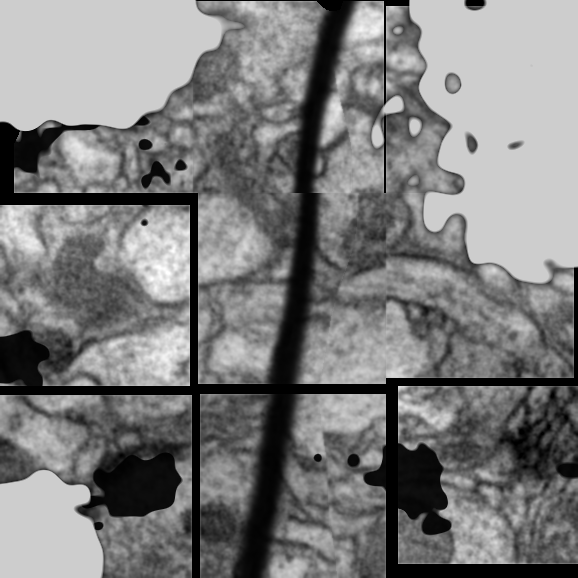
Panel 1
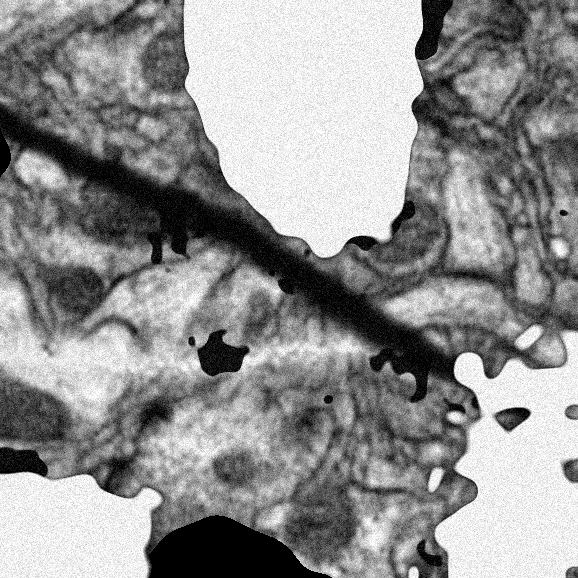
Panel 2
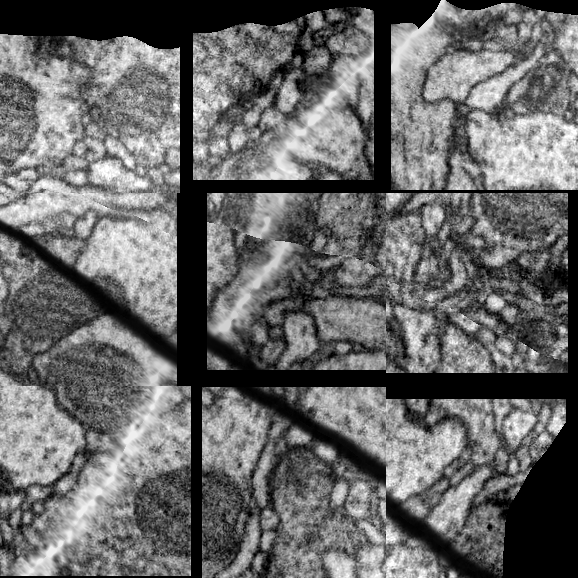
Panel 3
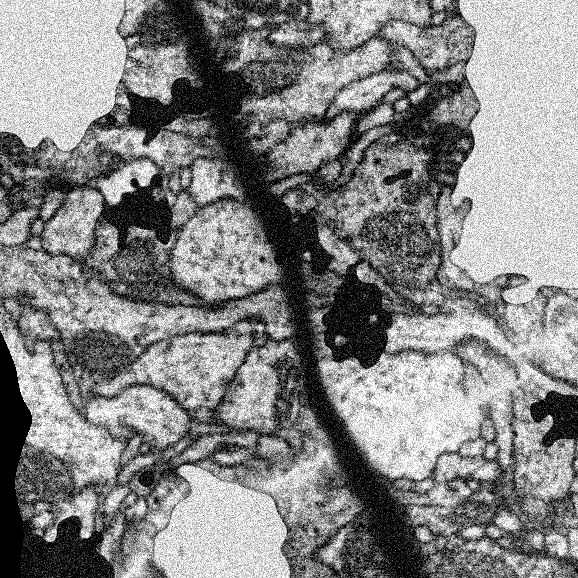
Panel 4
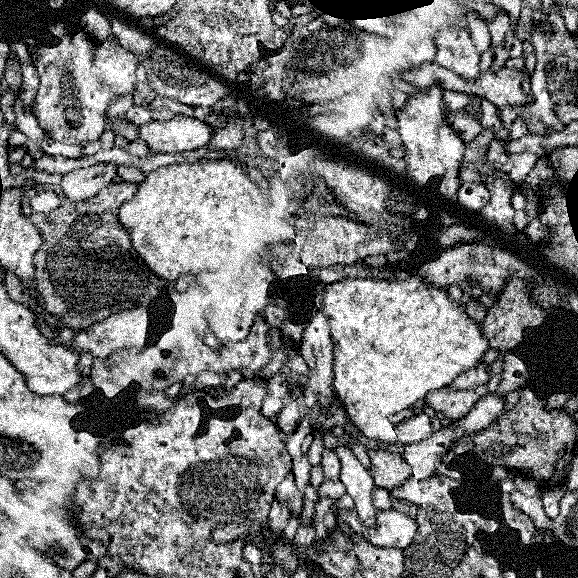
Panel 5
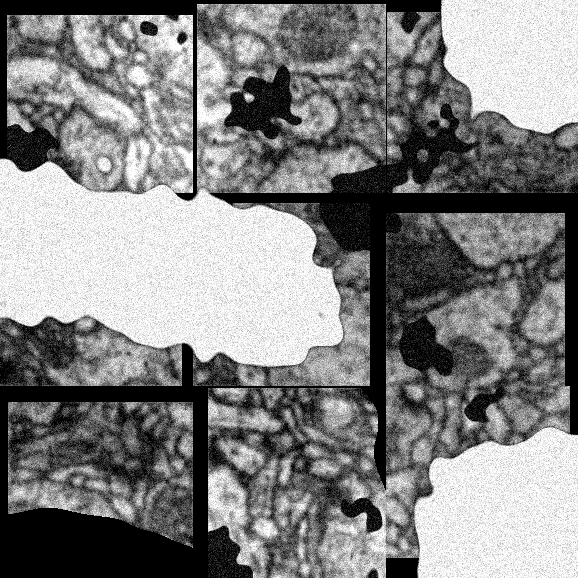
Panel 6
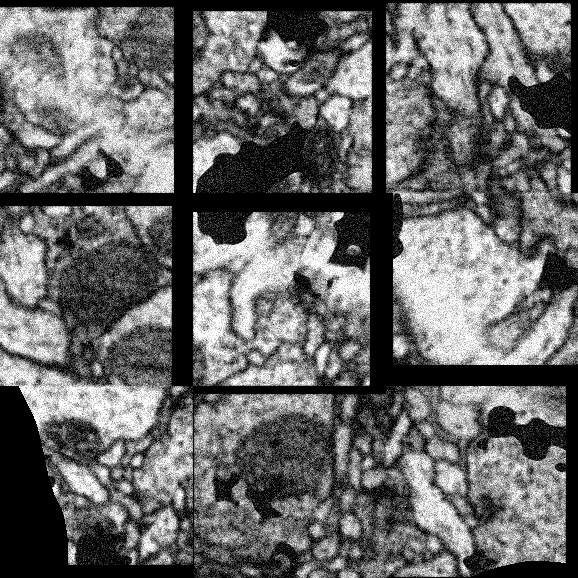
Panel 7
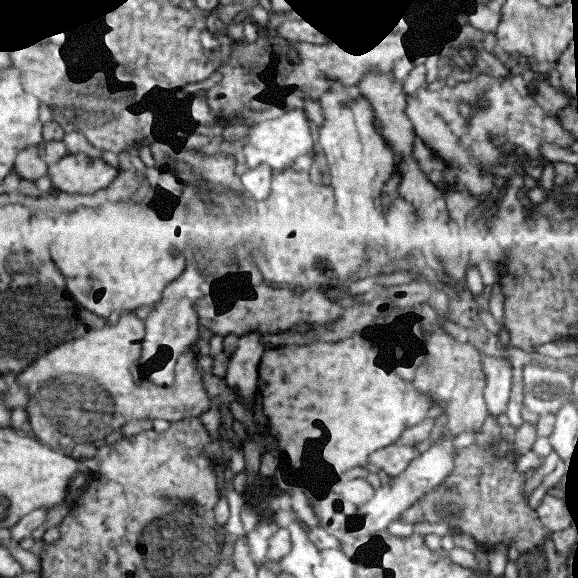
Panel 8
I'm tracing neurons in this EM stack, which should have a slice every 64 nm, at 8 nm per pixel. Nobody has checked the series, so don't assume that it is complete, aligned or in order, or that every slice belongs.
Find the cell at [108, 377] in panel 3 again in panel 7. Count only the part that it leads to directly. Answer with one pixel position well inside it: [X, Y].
[167, 347]

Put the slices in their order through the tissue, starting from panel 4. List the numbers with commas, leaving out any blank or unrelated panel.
4, 2, 1, 6, 5, 8, 7, 3

